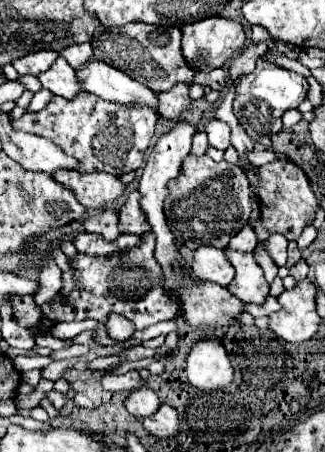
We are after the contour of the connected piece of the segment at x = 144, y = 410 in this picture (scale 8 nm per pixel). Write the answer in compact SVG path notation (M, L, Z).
M140 386L140 388L132 390L126 396L126 402L124 402L126 410L132 416L142 416L142 418L154 414L158 410L158 404L160 404L158 394L152 388L148 388L148 386Z

